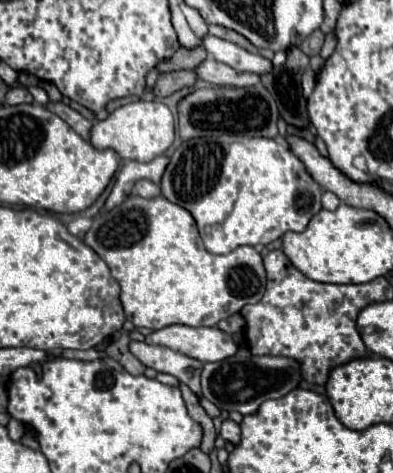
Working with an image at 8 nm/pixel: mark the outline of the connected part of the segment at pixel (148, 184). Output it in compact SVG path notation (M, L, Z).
M142 179L142 181L138 181L138 183L134 185L132 195L140 195L140 197L156 197L156 195L160 195L160 187L154 185L152 181Z

